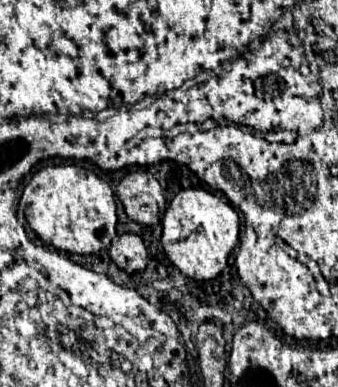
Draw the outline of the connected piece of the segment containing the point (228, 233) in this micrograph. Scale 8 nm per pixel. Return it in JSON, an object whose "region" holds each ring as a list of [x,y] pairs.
{"region":[[[203,188],[181,190],[163,214],[161,244],[167,258],[193,280],[211,280],[227,266],[227,256],[239,242],[239,214],[229,202]]]}

